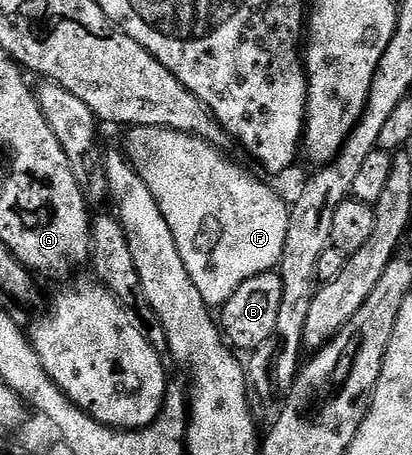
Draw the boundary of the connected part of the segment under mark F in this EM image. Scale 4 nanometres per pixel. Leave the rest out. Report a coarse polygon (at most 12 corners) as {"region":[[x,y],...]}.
{"region":[[131,126],[124,154],[221,309],[277,268],[290,207],[219,148]]}

